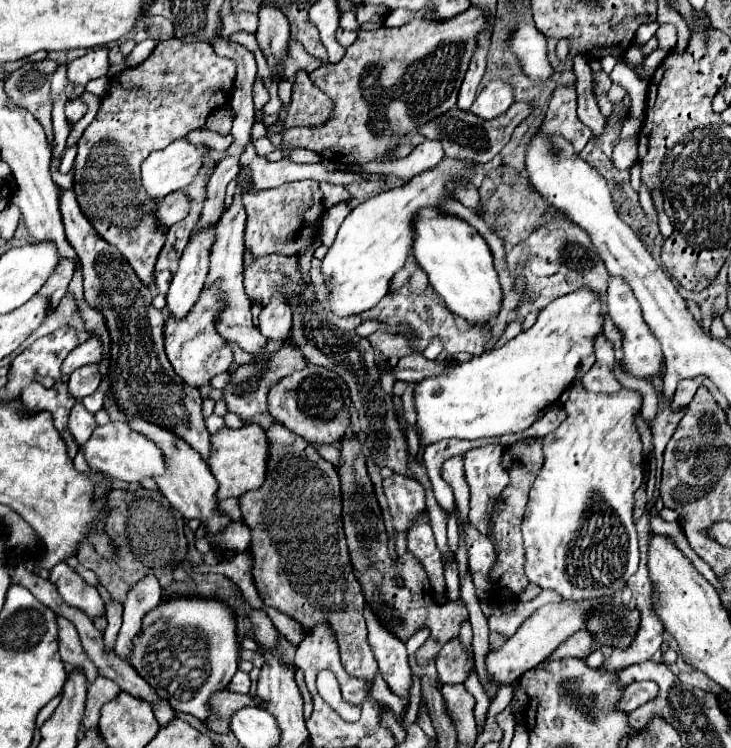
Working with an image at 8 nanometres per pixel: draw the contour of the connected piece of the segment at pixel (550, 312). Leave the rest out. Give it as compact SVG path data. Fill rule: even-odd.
M584 285L546 305L538 315L538 321L506 345L484 351L482 355L476 355L470 363L458 363L444 375L424 379L414 391L414 403L418 413L416 427L422 431L422 441L430 445L444 437L480 439L526 431L550 409L562 407L568 401L572 385L594 365L594 341L602 333L602 329L604 311L600 295L592 291L592 287Z

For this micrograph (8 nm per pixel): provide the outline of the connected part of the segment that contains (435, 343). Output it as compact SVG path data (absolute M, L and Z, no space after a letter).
M435 337L430 345L422 352L426 359L435 360L443 350L442 340Z

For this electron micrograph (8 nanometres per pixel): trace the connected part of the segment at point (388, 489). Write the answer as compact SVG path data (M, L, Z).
M394 473L392 477L384 479L384 493L388 499L390 513L394 517L394 529L398 531L396 553L400 555L406 551L406 529L412 525L414 517L426 509L424 489L416 479Z

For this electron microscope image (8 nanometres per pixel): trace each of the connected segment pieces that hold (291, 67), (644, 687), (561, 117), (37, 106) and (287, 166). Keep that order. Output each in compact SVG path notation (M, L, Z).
M290 41L290 53L288 53L288 61L284 61L284 75L286 79L294 81L296 73L298 71L306 71L306 73L312 73L314 69L320 67L320 61L310 57L306 51L304 51L303 45L296 43L296 41Z
M636 681L636 683L632 683L632 685L626 687L626 693L624 693L618 709L630 713L636 707L644 705L646 701L654 699L656 695L658 695L658 685L654 681Z
M574 85L570 87L558 87L550 99L548 111L544 115L544 121L540 125L540 133L544 137L564 137L568 139L576 153L580 153L592 137L592 131L578 119L576 115L576 91Z
M48 59L38 63L26 63L18 71L10 73L4 81L6 93L14 99L14 103L28 109L40 121L52 147L54 147L54 131L50 119L52 105L48 101L48 93L50 93L50 79L56 65L58 65L56 61L48 61Z
M251 142L248 143L244 157L240 157L240 163L252 165L256 189L270 189L286 181L300 181L300 179L314 179L319 183L329 182L344 187L354 181L362 180L359 174L326 171L320 163L294 163L290 159L280 159L276 163L270 163L266 157L254 153Z

